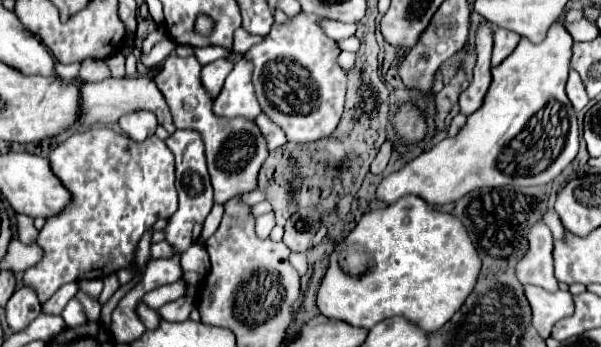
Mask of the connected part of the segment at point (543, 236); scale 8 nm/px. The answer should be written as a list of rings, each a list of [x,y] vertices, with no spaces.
[[[538,223],[534,229],[530,229],[530,253],[526,253],[526,257],[518,263],[518,279],[526,285],[538,285],[546,291],[558,291],[552,249],[552,233],[544,223]]]

